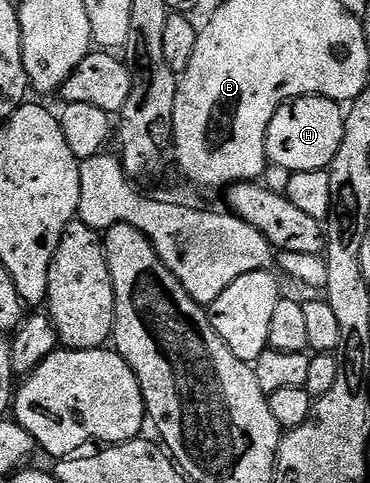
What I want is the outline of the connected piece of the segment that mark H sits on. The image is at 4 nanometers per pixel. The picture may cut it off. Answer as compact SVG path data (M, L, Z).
M296 97L295 100L286 102L275 112L267 128L267 156L270 164L285 167L291 174L327 169L333 155L337 155L337 147L341 147L344 116L340 102L330 101L328 97Z

